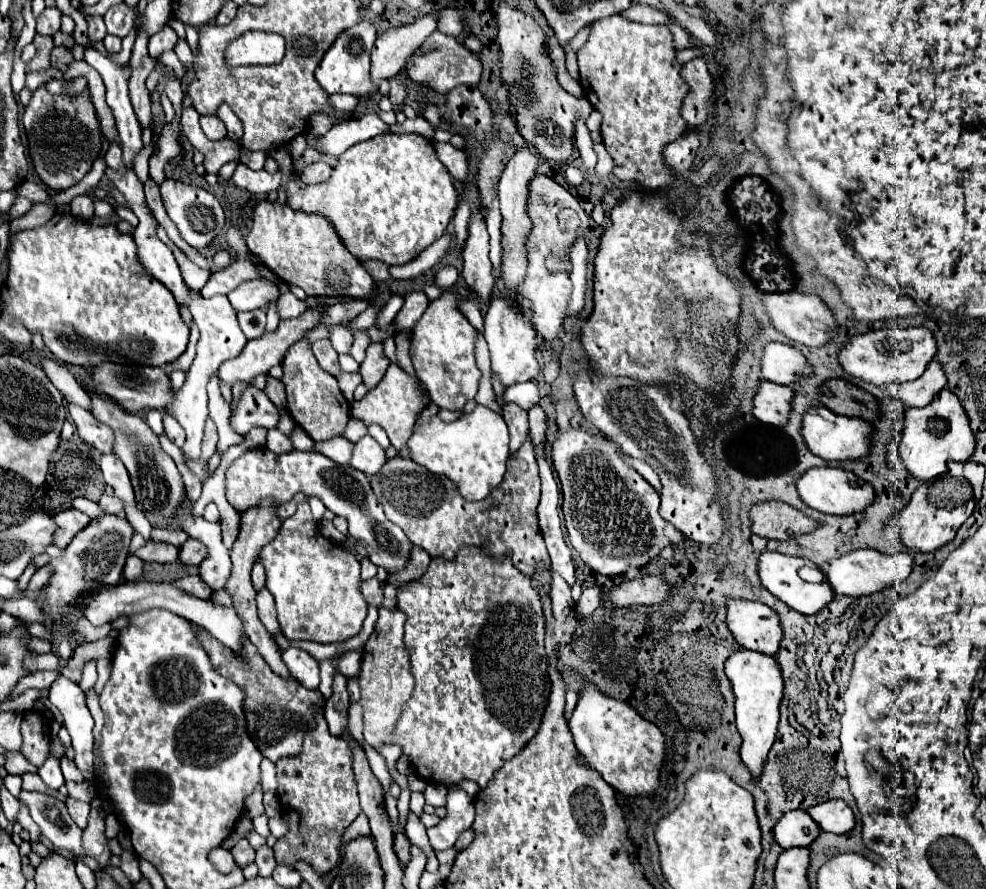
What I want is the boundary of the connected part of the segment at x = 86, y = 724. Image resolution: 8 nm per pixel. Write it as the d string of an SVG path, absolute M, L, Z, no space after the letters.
M59 676L51 688L47 700L61 712L63 724L71 734L71 744L75 748L75 764L85 776L85 780L93 780L93 727L94 720L85 706L85 694L79 684Z

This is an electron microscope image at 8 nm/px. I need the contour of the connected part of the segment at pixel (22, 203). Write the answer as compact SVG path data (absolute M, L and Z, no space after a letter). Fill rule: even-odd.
M17 196L15 202L13 202L13 206L11 206L11 210L9 210L9 214L11 214L13 218L19 218L19 216L23 216L31 206L33 206L33 202L29 202L29 200L23 198L23 196Z

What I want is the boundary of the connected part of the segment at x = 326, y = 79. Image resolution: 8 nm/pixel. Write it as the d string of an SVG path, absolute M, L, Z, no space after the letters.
M363 10L361 22L343 30L333 46L325 52L319 68L315 70L315 80L319 82L319 86L327 94L369 94L369 90L373 90L373 84L369 82L369 54L375 38L377 32Z

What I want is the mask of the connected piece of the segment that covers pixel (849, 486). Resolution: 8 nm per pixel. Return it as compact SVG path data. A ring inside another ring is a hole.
M813 468L807 470L799 480L797 480L797 490L801 494L801 500L825 514L835 514L835 516L847 516L847 514L859 514L867 506L873 504L875 490L869 482L861 480L857 474L843 470L843 468Z

